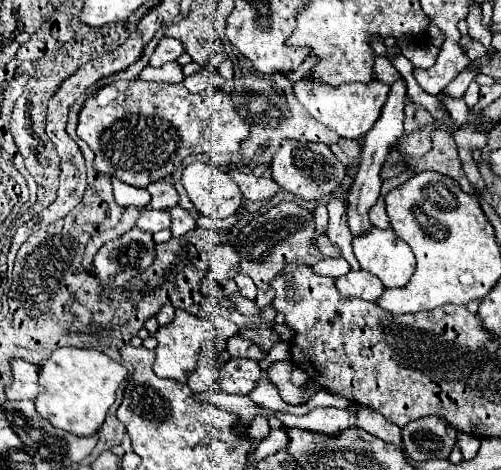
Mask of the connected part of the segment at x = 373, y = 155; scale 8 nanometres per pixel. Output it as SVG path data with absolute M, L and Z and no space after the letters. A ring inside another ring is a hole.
M400 78L390 86L390 94L388 94L388 100L384 104L382 116L378 118L378 124L374 124L374 128L364 138L362 160L360 160L360 166L358 166L358 174L356 174L356 180L354 180L352 194L348 196L348 226L350 226L354 236L358 236L358 234L372 228L372 224L368 220L368 208L372 204L376 204L376 200L378 200L380 186L382 186L378 174L380 174L380 168L382 168L382 164L386 160L390 144L394 144L394 140L398 140L398 136L402 136L402 132L404 132L404 128L402 128L402 122L404 122L404 98L406 98L406 82Z

